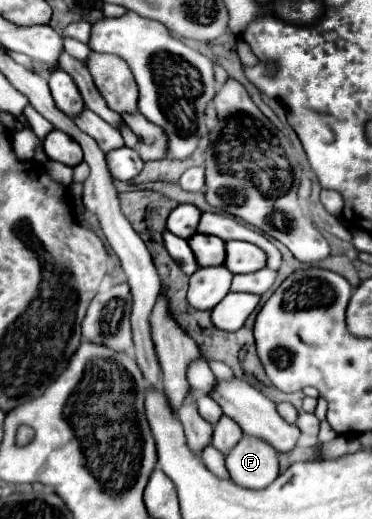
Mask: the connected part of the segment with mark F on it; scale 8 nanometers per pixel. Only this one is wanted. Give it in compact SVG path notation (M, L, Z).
M244 435L228 453L226 469L232 481L248 489L264 489L278 477L278 453L264 439Z

